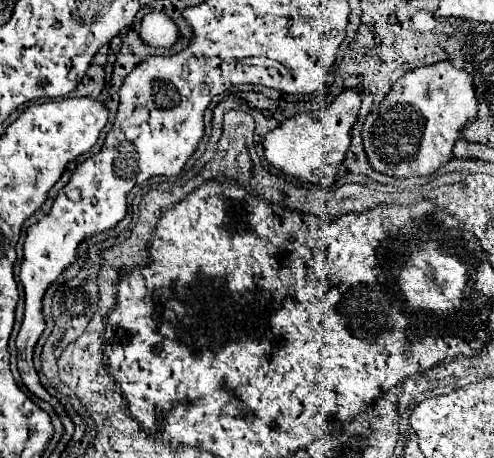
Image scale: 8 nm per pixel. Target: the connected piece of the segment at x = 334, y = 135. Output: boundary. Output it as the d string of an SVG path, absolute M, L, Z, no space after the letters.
M344 90L340 96L336 96L330 108L322 112L298 114L290 120L284 120L278 128L274 128L270 134L264 136L262 144L264 144L266 160L284 174L328 188L330 184L334 184L338 166L348 152L350 134L352 134L352 126L356 122L360 104L362 104L360 94L354 94L354 90Z

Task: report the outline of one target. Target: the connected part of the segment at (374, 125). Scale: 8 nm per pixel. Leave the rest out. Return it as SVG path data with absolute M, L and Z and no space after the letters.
M448 60L432 66L414 68L404 78L400 78L396 86L392 86L392 90L386 94L382 104L376 110L372 110L372 114L368 114L362 126L366 158L370 166L380 174L388 174L396 178L428 176L452 158L452 146L460 138L462 130L476 120L476 112L478 112L478 100L476 100L472 76L468 72L454 68Z

